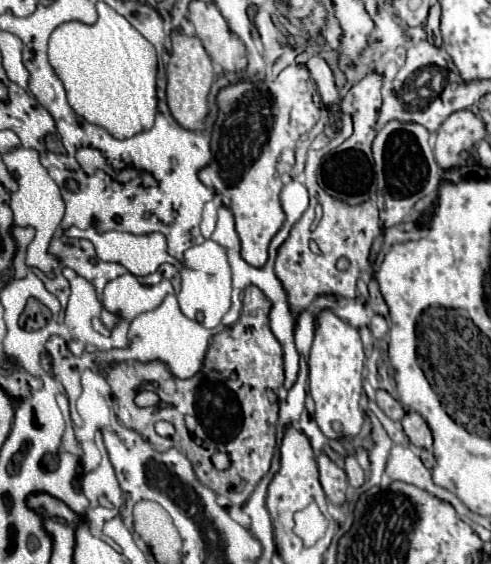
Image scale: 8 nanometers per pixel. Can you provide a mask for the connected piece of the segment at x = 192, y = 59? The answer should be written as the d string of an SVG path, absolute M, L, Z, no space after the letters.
M175 29L171 33L171 43L173 43L171 57L167 63L167 105L179 125L183 125L185 129L199 131L203 127L203 119L209 113L207 95L209 95L211 83L215 79L211 59L207 57L199 37L189 37L183 31Z

